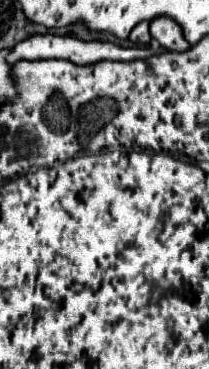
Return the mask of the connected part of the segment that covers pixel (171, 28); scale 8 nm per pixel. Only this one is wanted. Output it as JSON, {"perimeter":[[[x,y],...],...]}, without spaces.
{"perimeter":[[[154,17],[150,21],[150,35],[168,51],[186,51],[190,45],[184,41],[182,27],[170,17]]]}

